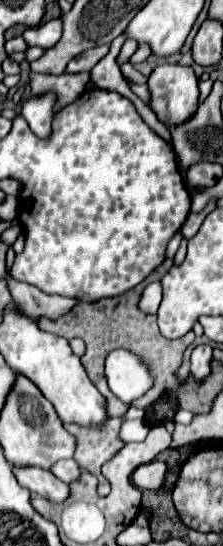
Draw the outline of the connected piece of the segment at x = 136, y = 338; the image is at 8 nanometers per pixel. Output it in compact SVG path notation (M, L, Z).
M165 260L159 268L155 268L149 276L147 276L147 282L141 282L139 286L135 286L133 290L127 290L125 294L121 296L113 296L113 298L103 298L103 300L95 300L95 302L89 302L89 304L79 304L73 308L73 312L65 314L63 318L59 320L39 320L37 326L45 332L51 332L51 334L57 334L61 338L83 338L85 344L87 344L87 352L85 356L81 356L81 362L89 374L89 378L93 380L93 384L99 388L99 392L107 398L109 402L109 416L123 416L123 402L117 400L109 388L107 388L107 380L105 380L105 374L103 374L103 362L105 362L105 356L113 350L113 348L131 348L133 352L141 354L151 372L155 374L155 386L139 400L139 406L151 406L153 404L153 398L155 402L169 390L173 392L179 392L179 384L183 384L181 378L177 378L177 370L181 368L181 362L183 362L183 352L187 350L187 346L195 340L195 334L189 332L187 336L183 338L177 338L177 340L167 340L165 336L161 336L157 324L155 324L155 316L151 314L143 314L139 312L139 296L143 292L143 288L153 282L153 280L161 280L163 274L171 268L171 260Z

